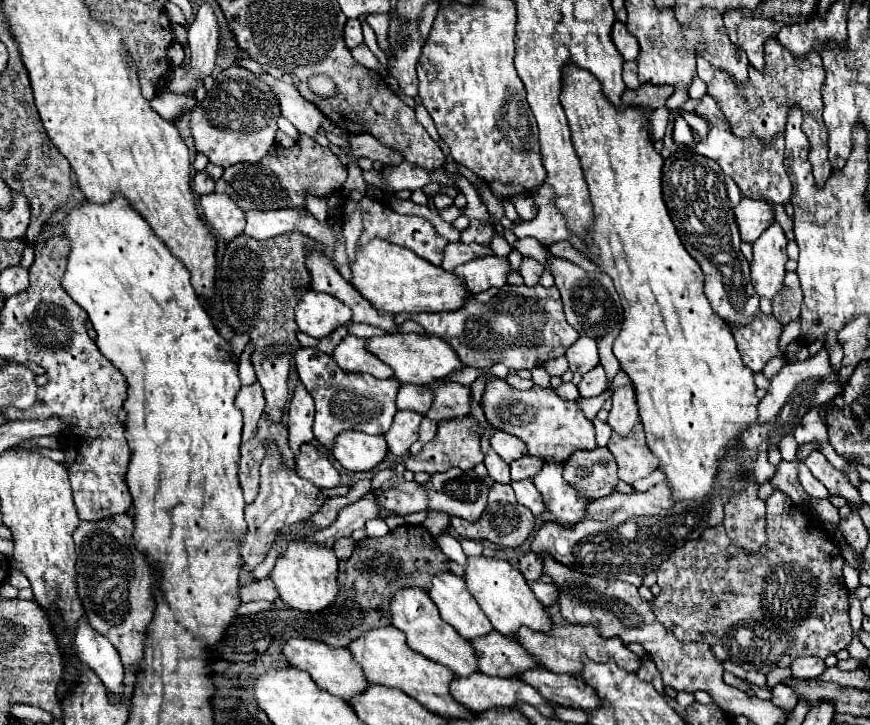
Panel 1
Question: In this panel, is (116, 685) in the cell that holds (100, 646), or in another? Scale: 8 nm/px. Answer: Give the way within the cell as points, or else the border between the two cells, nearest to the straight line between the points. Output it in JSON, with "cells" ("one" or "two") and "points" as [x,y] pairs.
{"cells":"one","points":[[110,664]]}

